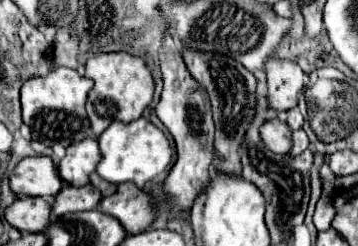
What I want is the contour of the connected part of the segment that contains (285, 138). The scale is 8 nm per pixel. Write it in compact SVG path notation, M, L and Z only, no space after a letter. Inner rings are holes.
M270 119L260 127L260 137L262 137L264 145L274 153L284 155L290 151L290 147L292 147L290 135L292 135L292 131L288 129L288 125L278 119Z

